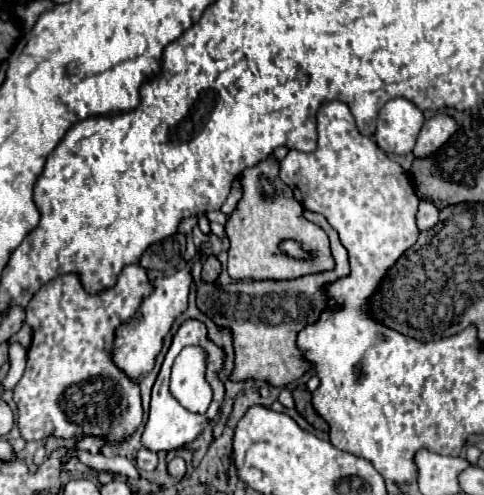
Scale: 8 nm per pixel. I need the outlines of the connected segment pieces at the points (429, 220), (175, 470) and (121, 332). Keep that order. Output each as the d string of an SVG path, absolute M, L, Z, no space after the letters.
M420 201L418 213L416 213L416 227L418 227L418 231L432 229L432 225L436 225L436 221L438 221L438 209L434 207L434 203Z
M174 457L170 463L168 463L168 473L170 477L174 479L182 479L186 475L186 461L182 457Z
M196 255L192 261L186 261L174 275L150 279L152 293L148 297L144 297L142 307L136 311L136 315L116 329L116 337L114 337L110 355L112 355L114 365L132 381L138 381L142 375L152 371L156 357L164 345L164 337L172 329L174 321L186 311L188 293L190 293L190 285L192 285L192 265L200 257L202 255Z

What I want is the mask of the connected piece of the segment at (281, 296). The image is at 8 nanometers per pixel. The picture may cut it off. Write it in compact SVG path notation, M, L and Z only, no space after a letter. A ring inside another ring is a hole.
M304 209L304 217L326 231L332 247L332 257L336 261L334 271L322 275L306 275L292 281L236 281L222 285L220 289L218 283L206 283L200 279L200 273L196 273L198 309L204 315L208 315L218 327L224 327L232 333L234 355L236 355L234 371L230 375L232 381L260 379L276 387L286 387L288 383L300 379L312 367L312 363L298 349L296 335L306 325L316 323L320 313L328 309L330 295L324 287L346 277L348 271L346 271L346 249L340 243L336 229L320 213Z

